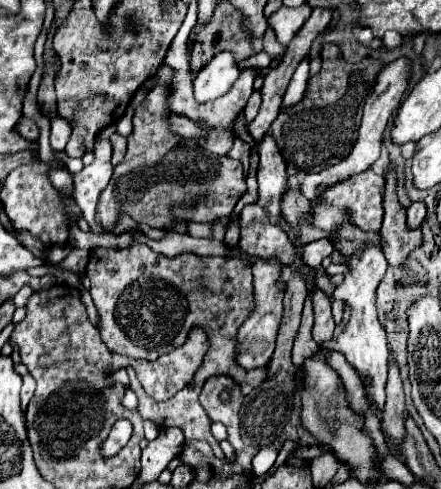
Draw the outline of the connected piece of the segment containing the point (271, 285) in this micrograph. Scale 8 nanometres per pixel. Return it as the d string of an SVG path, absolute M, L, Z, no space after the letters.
M260 259L252 265L252 277L254 277L254 309L250 317L244 321L244 325L238 329L238 343L236 343L236 357L234 361L244 367L246 371L266 367L272 353L274 353L274 341L278 335L278 327L284 313L284 291L278 287L280 273L282 273L282 261L280 259Z

